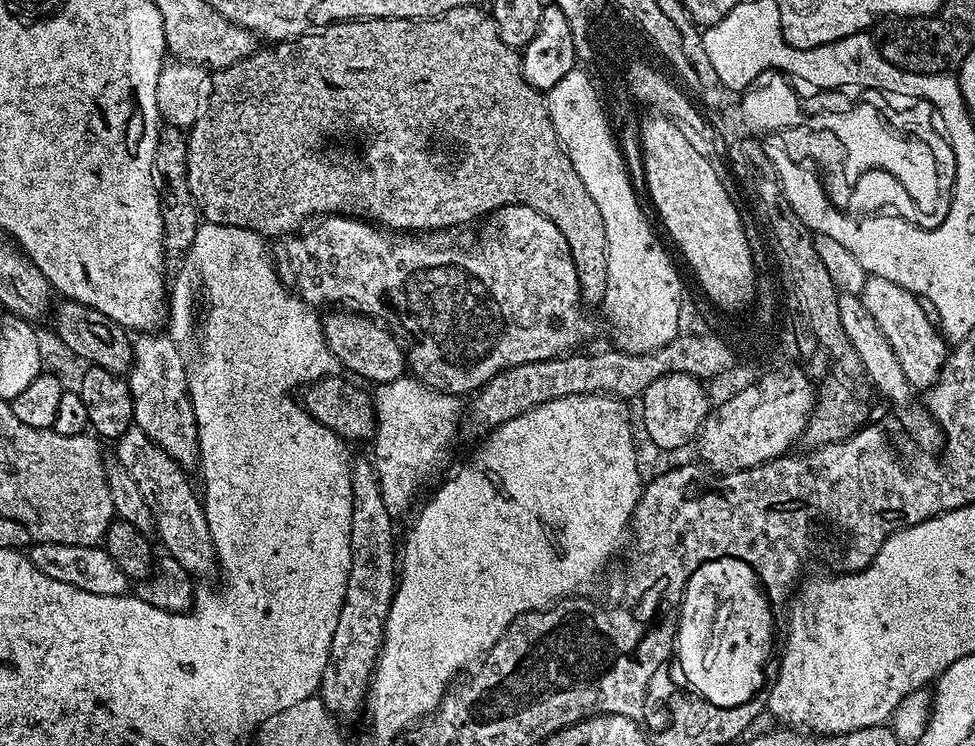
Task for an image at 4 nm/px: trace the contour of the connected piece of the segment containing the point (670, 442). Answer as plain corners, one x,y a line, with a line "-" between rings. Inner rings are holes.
686,374
664,375
652,382
640,397
640,424
645,437
662,450
676,450
686,445
695,434
697,437
712,408
702,387
703,383
697,377
-
648,424
652,424
652,428
643,428

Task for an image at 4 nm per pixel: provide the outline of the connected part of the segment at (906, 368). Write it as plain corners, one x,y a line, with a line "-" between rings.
884,274
869,275
868,281
864,283
862,299
866,310
870,310
870,314
874,314
874,320
886,334
886,342
890,342
894,354
898,354
898,362
902,362
902,370
909,382
917,387
922,386
922,388
935,384
946,359
946,341
940,335
937,325
934,323
933,317
926,311
925,305

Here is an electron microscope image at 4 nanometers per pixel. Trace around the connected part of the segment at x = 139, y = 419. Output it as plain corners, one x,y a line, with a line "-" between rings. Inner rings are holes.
153,330
137,335
132,341
132,369
126,373
129,390
132,392
133,421
135,427
141,428
154,443
166,450
174,462
185,470
195,469
200,462
200,439
198,426
194,418
192,399
188,397
189,365
184,365
184,356
180,348
171,340
171,335
163,336
163,331

